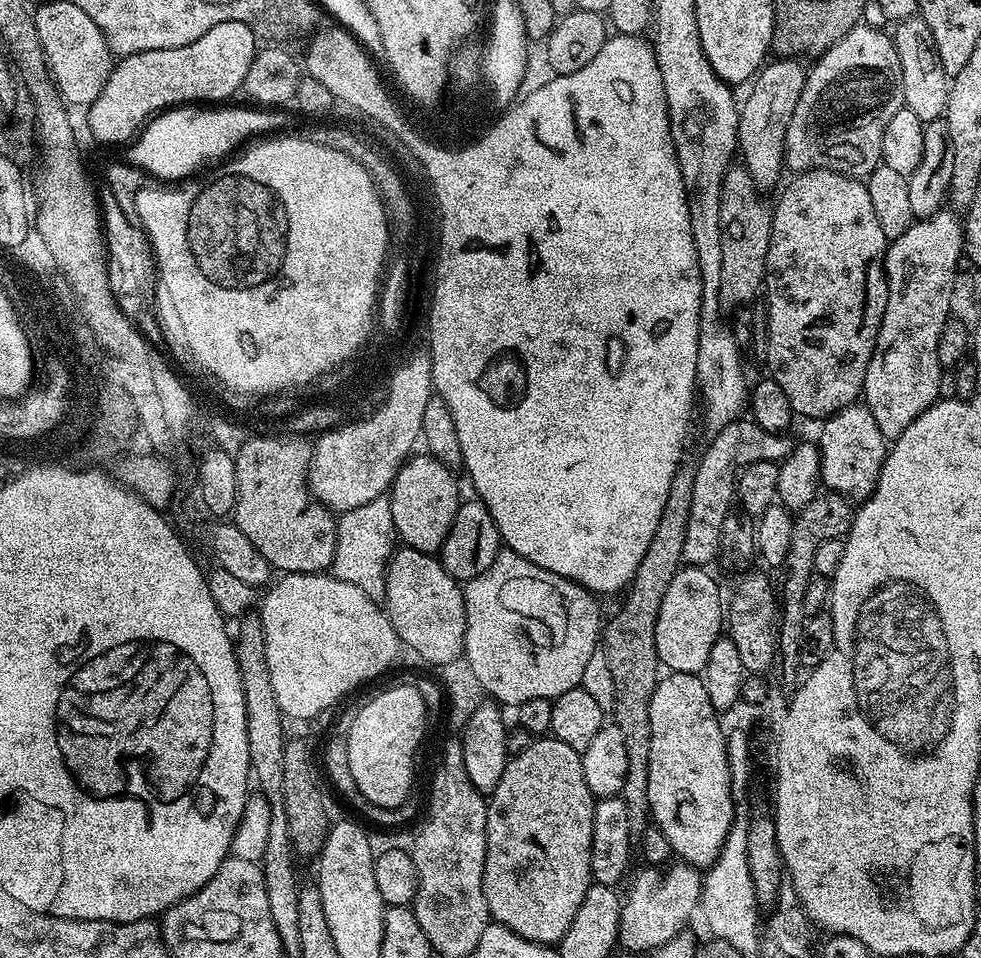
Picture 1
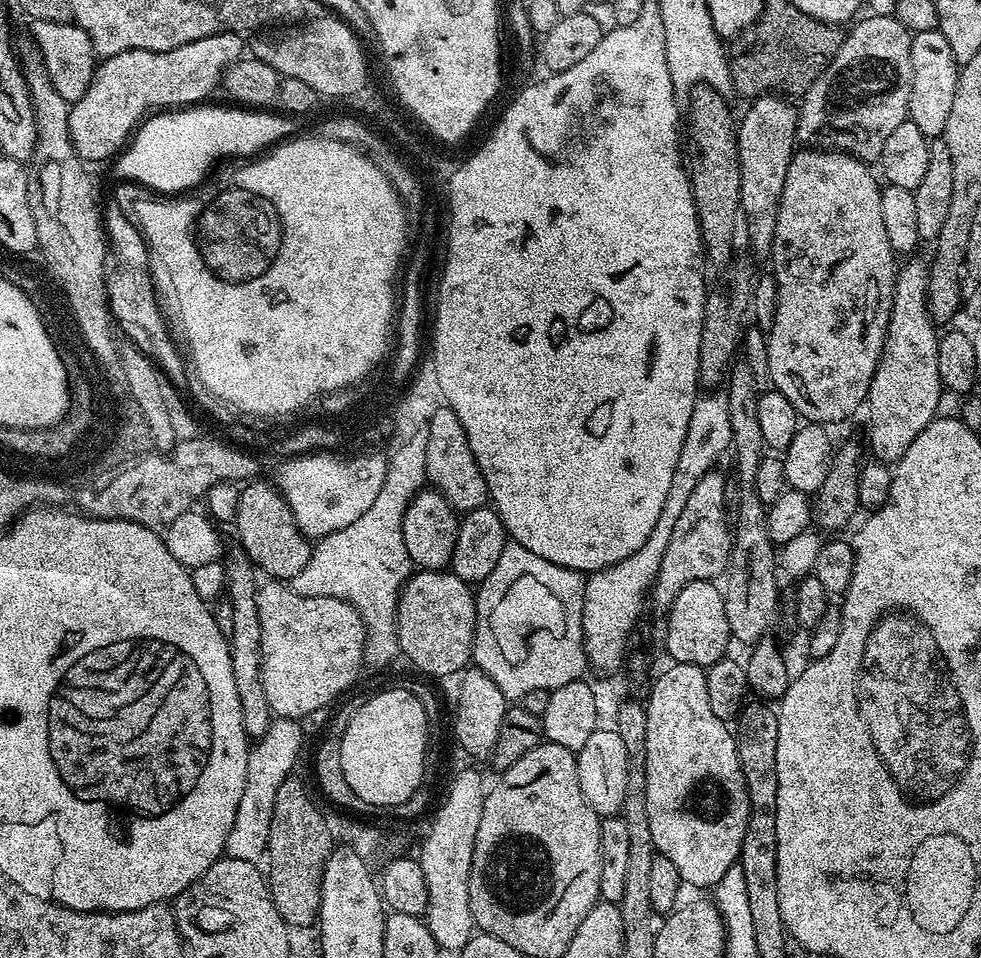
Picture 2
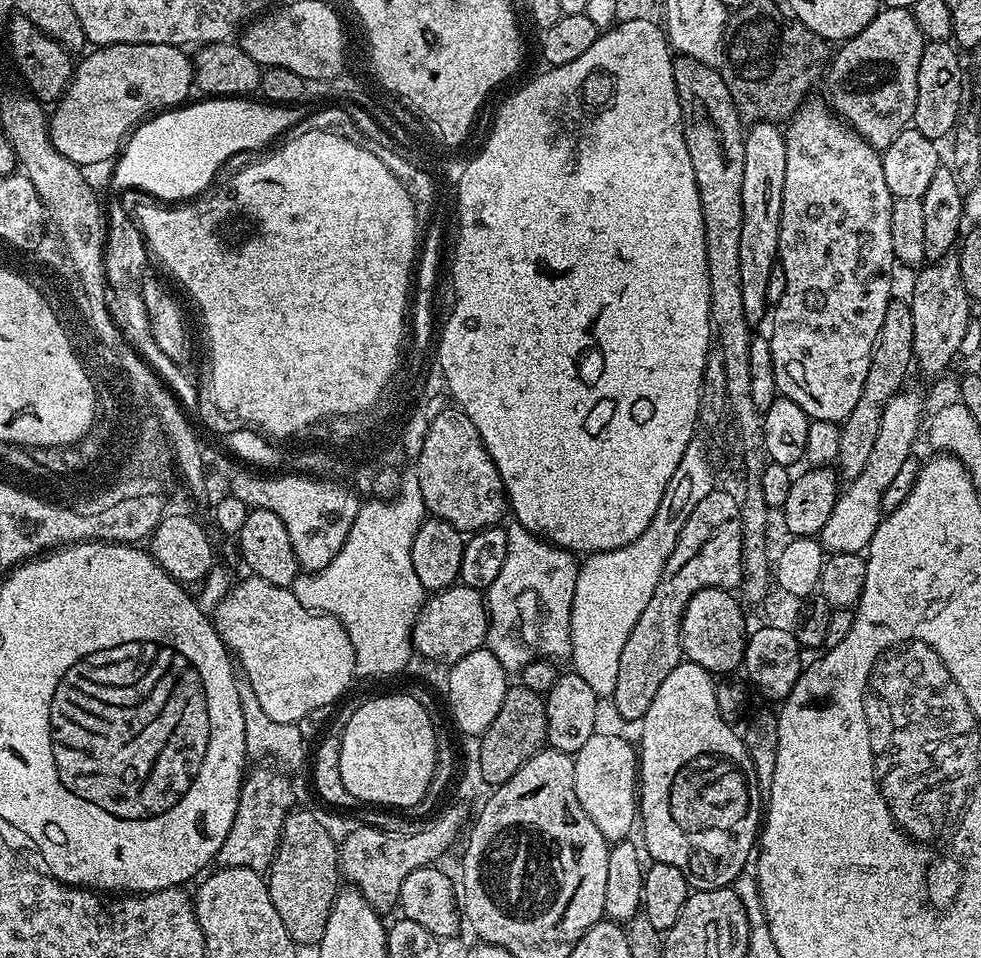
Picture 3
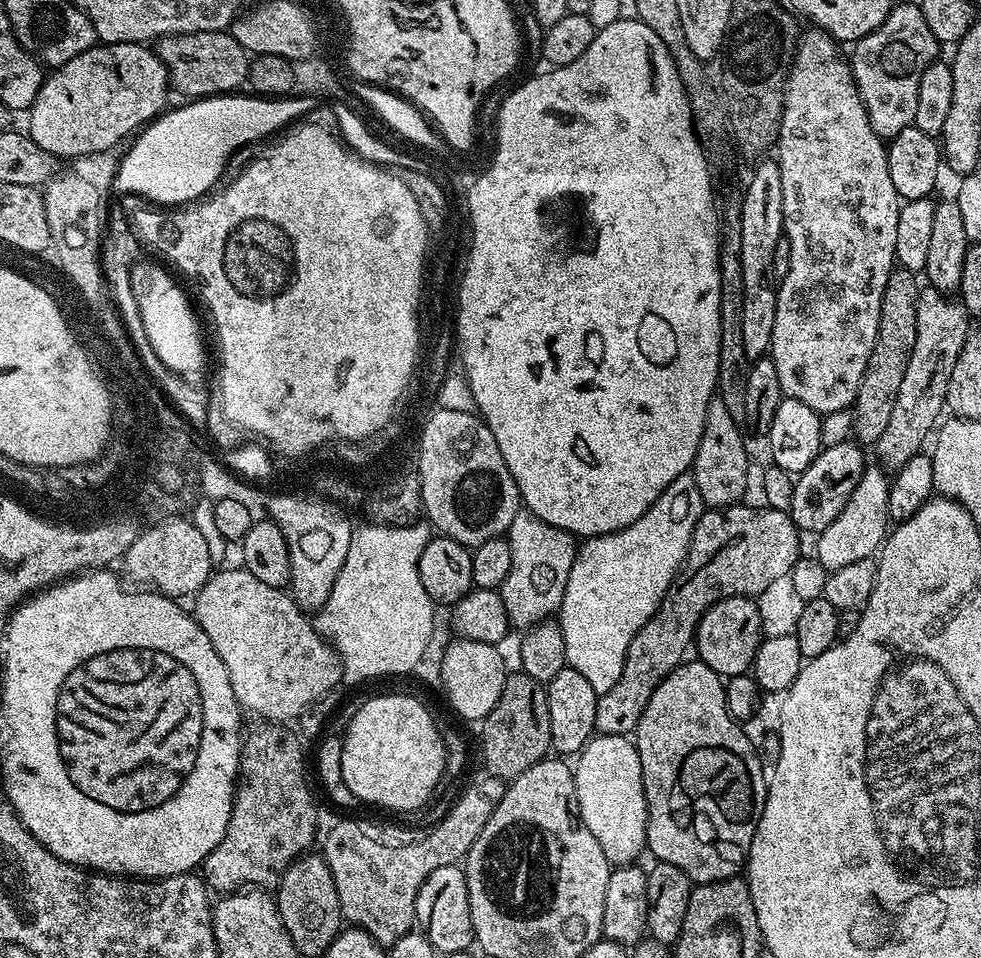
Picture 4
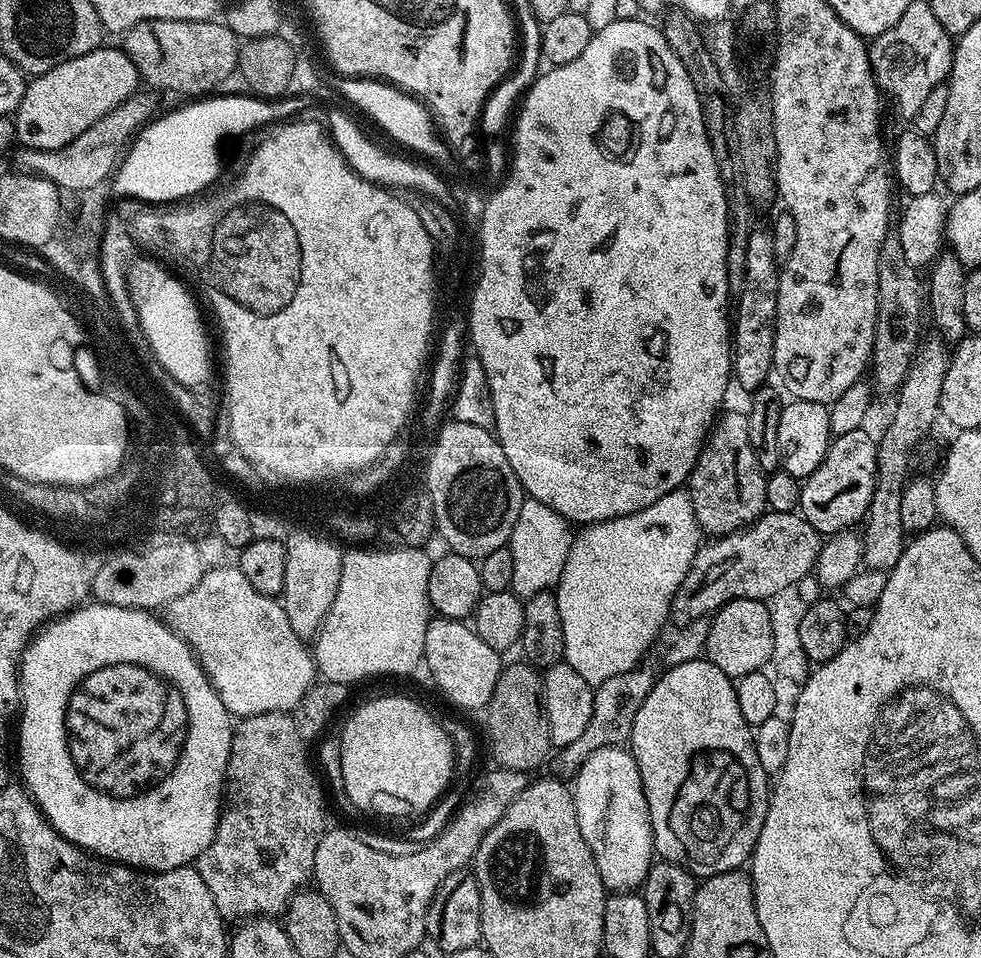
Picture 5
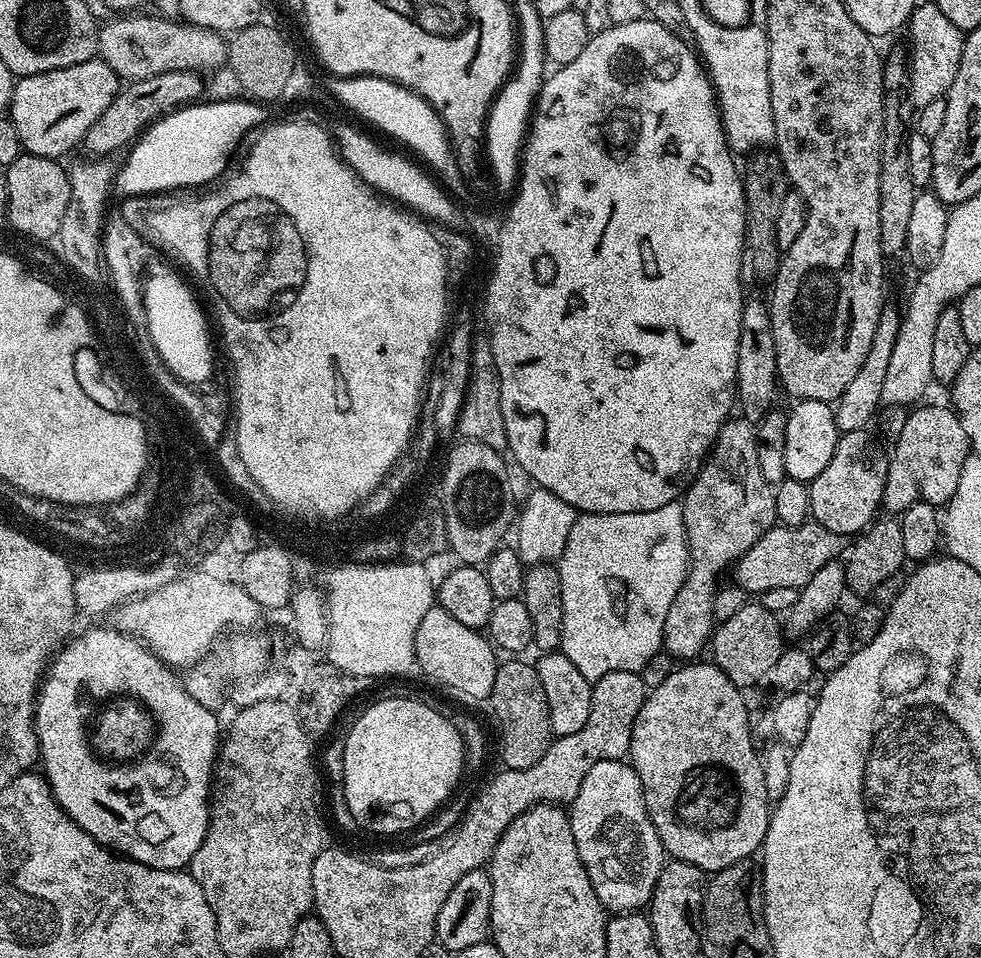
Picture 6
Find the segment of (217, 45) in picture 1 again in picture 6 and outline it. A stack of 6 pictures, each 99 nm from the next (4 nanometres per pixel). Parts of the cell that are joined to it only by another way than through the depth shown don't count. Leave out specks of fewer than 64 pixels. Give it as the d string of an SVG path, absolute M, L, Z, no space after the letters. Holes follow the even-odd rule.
M99 58L62 70L19 77L12 85L10 119L14 130L18 130L21 149L30 156L64 158L75 144L83 141L90 126L102 118L121 87L120 77Z

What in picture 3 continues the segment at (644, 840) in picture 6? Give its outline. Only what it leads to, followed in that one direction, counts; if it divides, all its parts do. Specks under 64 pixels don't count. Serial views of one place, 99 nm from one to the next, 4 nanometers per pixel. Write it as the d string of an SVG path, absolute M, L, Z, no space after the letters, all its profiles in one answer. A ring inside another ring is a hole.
M597 730L593 736L586 738L586 746L574 753L574 790L578 794L578 802L582 802L582 810L602 830L605 840L615 842L627 840L633 835L632 827L638 824L638 752L628 740L615 736L612 732Z

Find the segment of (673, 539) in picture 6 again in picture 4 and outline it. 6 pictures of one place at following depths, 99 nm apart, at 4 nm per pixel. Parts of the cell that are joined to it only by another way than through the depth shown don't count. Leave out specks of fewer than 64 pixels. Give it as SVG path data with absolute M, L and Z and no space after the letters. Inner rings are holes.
M691 474L674 478L670 486L634 522L630 527L610 534L589 536L577 547L574 566L570 566L570 578L566 578L566 590L560 603L558 623L562 630L562 639L566 641L567 667L578 670L596 693L610 690L618 678L622 678L622 666L634 634L646 626L646 622L658 610L662 598L676 579L684 559L688 556L688 547L692 541L692 531L696 528L700 516L706 510L698 482Z

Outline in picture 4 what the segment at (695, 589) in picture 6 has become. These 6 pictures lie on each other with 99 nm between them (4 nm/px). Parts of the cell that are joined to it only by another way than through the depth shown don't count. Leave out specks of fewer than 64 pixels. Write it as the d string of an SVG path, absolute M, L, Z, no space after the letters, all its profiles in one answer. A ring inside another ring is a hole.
M713 398L708 403L702 438L698 442L696 457L692 460L690 469L690 474L698 482L698 490L709 509L731 508L733 504L741 503L745 499L744 491L748 488L748 452L744 449L745 433L738 420L736 425L731 410L723 402L725 403L723 399Z

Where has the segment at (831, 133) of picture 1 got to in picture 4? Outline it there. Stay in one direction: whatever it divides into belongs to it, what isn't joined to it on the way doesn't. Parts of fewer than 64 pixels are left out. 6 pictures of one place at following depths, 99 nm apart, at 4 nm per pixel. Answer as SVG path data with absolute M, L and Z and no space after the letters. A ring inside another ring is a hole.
M900 2L890 10L882 26L855 41L853 48L856 49L852 56L850 52L850 63L856 94L870 118L870 126L874 126L881 140L887 142L902 130L915 125L918 82L922 82L926 66L930 66L941 55L942 46L934 34L930 34L930 26L926 26L926 18L922 18L919 3Z

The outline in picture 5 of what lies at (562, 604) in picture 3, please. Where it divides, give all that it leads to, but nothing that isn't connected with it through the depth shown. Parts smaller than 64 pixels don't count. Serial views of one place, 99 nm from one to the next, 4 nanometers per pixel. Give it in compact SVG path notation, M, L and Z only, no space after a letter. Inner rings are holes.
M525 498L506 545L514 558L511 591L521 598L527 598L555 589L560 581L562 566L566 566L566 554L570 554L573 535L573 525L566 518L562 518L558 510L537 500Z

